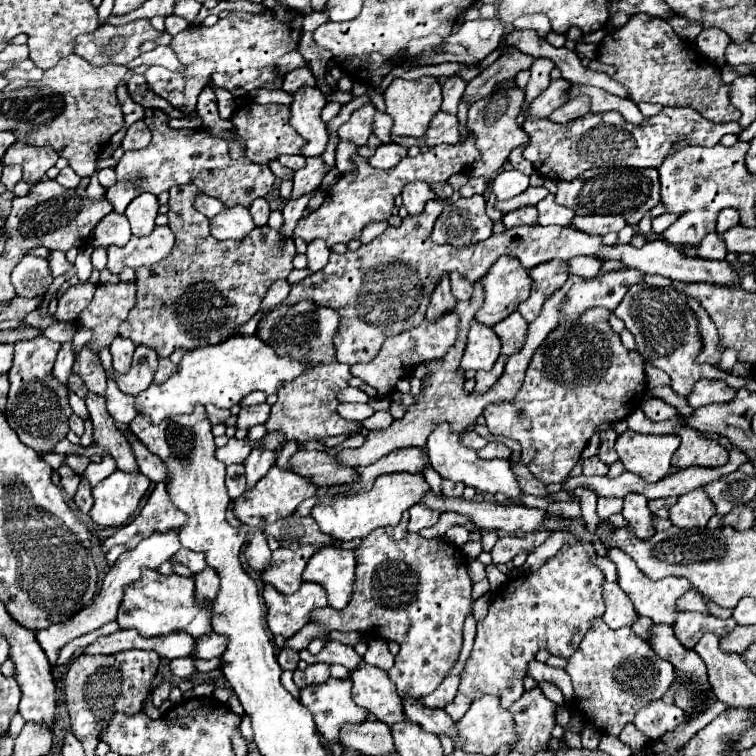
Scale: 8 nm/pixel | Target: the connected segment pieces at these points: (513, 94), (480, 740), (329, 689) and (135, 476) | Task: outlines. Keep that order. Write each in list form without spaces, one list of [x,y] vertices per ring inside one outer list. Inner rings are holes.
[[[498,85],[490,95],[482,97],[470,105],[466,125],[468,125],[468,131],[476,135],[476,145],[482,151],[482,157],[476,163],[476,167],[472,167],[470,175],[484,175],[492,181],[498,175],[498,171],[502,169],[502,165],[508,161],[510,151],[528,143],[528,139],[530,139],[528,133],[516,123],[522,101],[524,101],[524,89],[520,89],[516,85]]]
[[[498,695],[476,699],[456,725],[458,733],[466,739],[464,751],[468,753],[494,755],[502,745],[514,745],[518,741],[514,717],[500,705]]]
[[[330,679],[324,685],[300,689],[300,703],[312,713],[318,731],[326,731],[326,741],[330,743],[340,743],[342,725],[366,721],[368,711],[352,701],[350,689],[350,679]]]
[[[116,469],[110,477],[106,477],[104,481],[100,481],[96,487],[92,487],[92,497],[94,497],[94,505],[90,511],[90,517],[96,525],[122,525],[126,523],[126,519],[136,511],[140,499],[144,497],[144,493],[150,487],[150,479],[144,477],[140,471],[120,471]]]

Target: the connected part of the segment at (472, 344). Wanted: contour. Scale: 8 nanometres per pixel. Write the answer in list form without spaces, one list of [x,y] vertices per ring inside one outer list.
[[[478,321],[470,323],[468,329],[468,343],[460,361],[460,369],[468,371],[480,371],[480,369],[490,369],[500,355],[500,339],[490,327],[480,325]]]

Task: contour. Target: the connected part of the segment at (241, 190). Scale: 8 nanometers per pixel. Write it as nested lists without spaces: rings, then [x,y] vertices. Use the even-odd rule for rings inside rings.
[[[160,109],[154,111],[152,119],[146,117],[146,123],[152,131],[150,145],[140,151],[124,153],[122,161],[114,167],[116,183],[106,191],[106,197],[116,213],[124,213],[128,203],[144,191],[160,195],[174,185],[191,183],[204,195],[224,201],[226,207],[250,207],[250,203],[258,197],[264,197],[276,181],[268,165],[256,165],[248,159],[230,159],[226,139],[212,137],[204,133],[204,129],[170,129],[168,115]],[[166,147],[170,147],[170,151],[166,151]]]

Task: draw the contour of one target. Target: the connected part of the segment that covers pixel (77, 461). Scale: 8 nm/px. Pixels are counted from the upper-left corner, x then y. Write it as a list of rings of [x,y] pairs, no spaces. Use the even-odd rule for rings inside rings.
[[[66,455],[66,463],[74,469],[74,473],[84,473],[84,469],[90,465],[90,459],[82,455]]]

